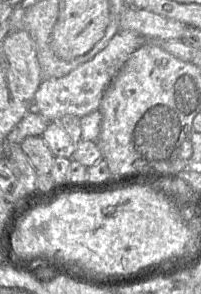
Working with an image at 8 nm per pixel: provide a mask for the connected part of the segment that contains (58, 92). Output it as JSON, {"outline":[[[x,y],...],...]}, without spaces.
{"outline":[[[119,30],[92,60],[81,64],[64,77],[44,79],[35,93],[33,109],[48,121],[59,121],[66,115],[82,118],[99,110],[106,88],[130,55],[145,42],[147,40],[144,37],[133,31]]]}

